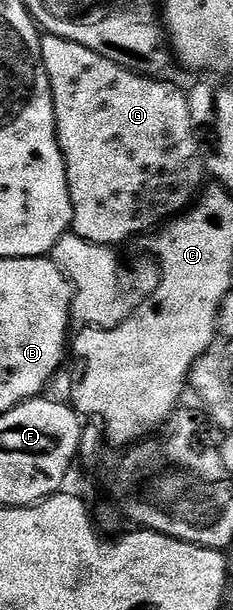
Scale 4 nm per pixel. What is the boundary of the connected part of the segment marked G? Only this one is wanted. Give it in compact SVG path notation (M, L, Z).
M44 34L42 36L41 57L45 61L45 73L49 77L49 85L55 102L55 128L59 134L59 148L67 166L67 184L73 205L71 231L74 235L90 243L98 243L101 247L114 248L115 243L123 243L126 239L141 234L142 231L150 232L168 222L172 217L188 210L193 200L200 194L204 186L203 179L205 180L201 139L197 134L195 122L191 120L191 100L188 92L178 91L171 83L163 83L167 81L162 78L138 75L136 71L130 71L109 61L109 57L101 57L101 53L93 53L93 49L85 49L85 45L77 45L73 41L56 35Z

